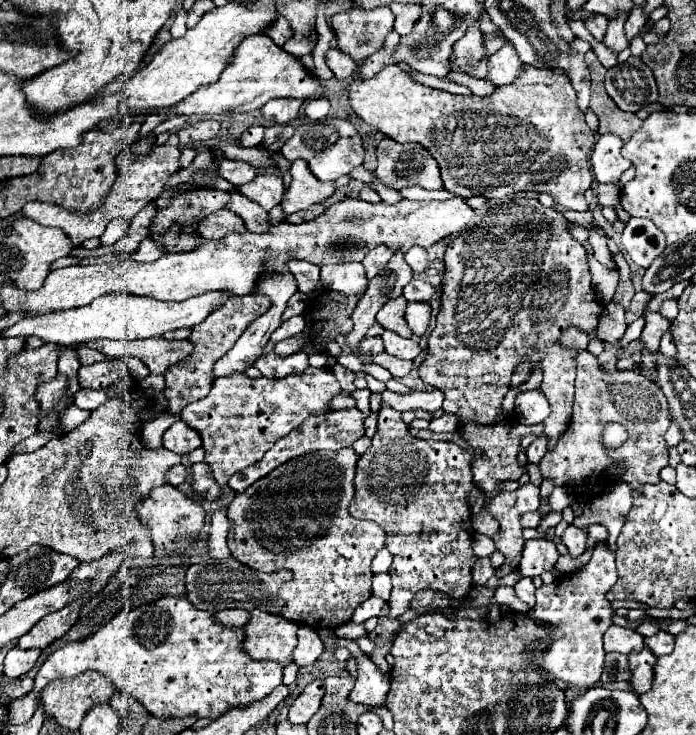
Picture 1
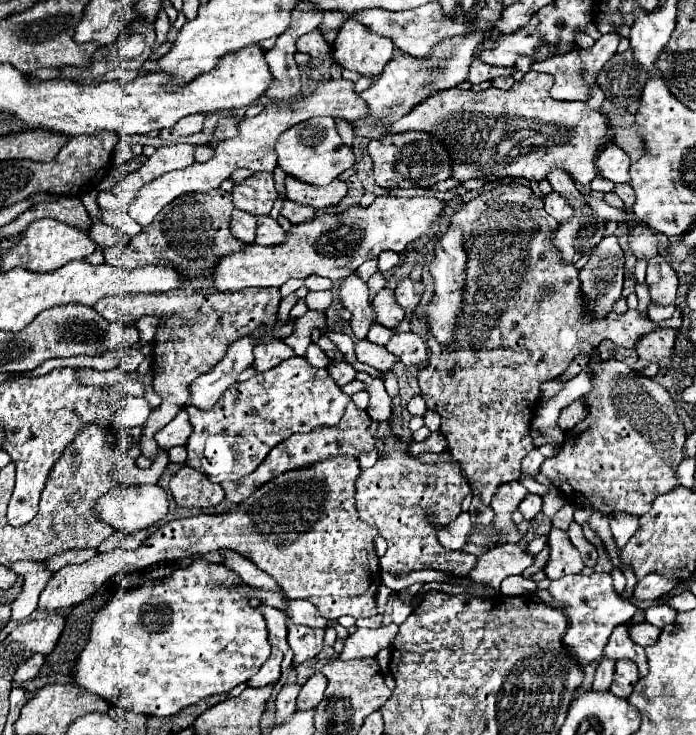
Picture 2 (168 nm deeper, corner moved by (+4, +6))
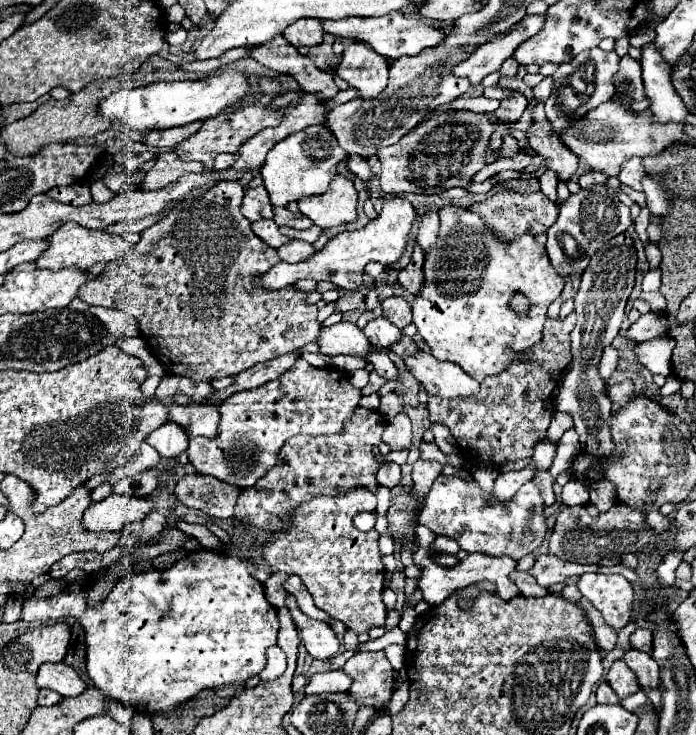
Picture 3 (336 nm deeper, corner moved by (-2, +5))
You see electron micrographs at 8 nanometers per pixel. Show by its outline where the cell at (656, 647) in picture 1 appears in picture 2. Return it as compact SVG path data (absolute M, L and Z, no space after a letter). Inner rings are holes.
M642 622L642 624L632 624L632 626L628 628L628 632L630 632L630 638L632 638L636 644L640 644L640 646L646 648L646 646L652 646L652 644L658 642L660 628L652 626L652 624L648 624L648 622Z

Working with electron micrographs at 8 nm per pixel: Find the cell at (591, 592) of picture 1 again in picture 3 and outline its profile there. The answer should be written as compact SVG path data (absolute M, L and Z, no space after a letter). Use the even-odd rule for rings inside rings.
M584 573L576 581L578 591L586 597L604 617L606 625L620 631L628 625L634 605L634 589L622 575Z

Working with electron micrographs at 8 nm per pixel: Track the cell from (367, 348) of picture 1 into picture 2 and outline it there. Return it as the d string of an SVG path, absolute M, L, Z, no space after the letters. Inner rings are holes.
M374 324L374 326L370 328L370 332L368 332L368 340L374 342L374 344L382 344L382 346L384 346L386 342L390 342L392 334L394 334L394 330L384 328L384 326L380 326L380 324Z

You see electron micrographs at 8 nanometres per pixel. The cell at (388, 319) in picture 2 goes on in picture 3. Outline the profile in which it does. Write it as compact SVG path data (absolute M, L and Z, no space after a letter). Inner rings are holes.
M388 297L382 301L384 317L390 319L398 329L404 329L412 321L412 311L410 305L404 297Z

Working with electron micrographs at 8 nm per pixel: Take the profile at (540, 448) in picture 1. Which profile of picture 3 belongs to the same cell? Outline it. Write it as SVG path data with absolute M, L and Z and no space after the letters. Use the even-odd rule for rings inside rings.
M440 475L426 495L424 507L420 509L418 523L426 525L436 535L446 535L458 541L460 549L468 553L488 553L488 555L508 555L512 559L522 559L524 555L538 549L546 535L546 519L542 517L544 501L540 497L540 487L534 479L524 483L516 493L516 499L508 503L498 503L492 495L482 497L478 485L466 483L460 477ZM492 503L492 507L490 507ZM492 509L492 519L490 519Z

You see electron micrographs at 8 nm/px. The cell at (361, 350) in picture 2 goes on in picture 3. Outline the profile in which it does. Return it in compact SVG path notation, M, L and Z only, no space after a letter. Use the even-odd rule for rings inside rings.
M340 321L332 327L322 327L320 331L320 353L328 357L336 355L352 355L358 359L368 361L372 349L378 353L388 353L388 349L376 349L368 339L364 339L364 333L354 323Z

